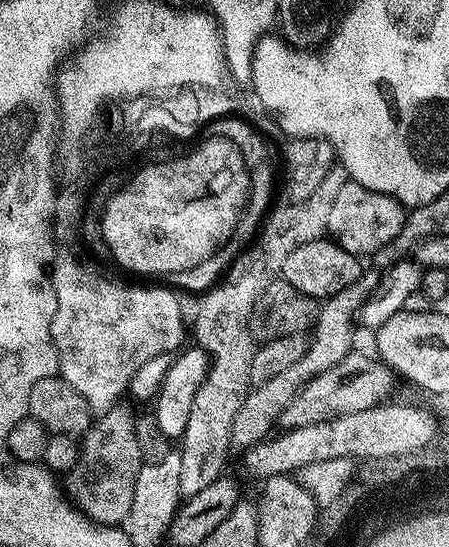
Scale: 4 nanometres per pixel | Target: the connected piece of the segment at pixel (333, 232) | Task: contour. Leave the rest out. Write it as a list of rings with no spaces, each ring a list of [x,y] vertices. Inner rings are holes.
[[[348,181],[345,185],[341,185],[337,197],[333,200],[327,235],[349,253],[360,257],[366,255],[375,257],[382,247],[389,245],[393,237],[397,237],[397,233],[401,233],[406,220],[407,211],[394,197],[377,193],[373,189],[365,189],[365,185],[360,183]]]

